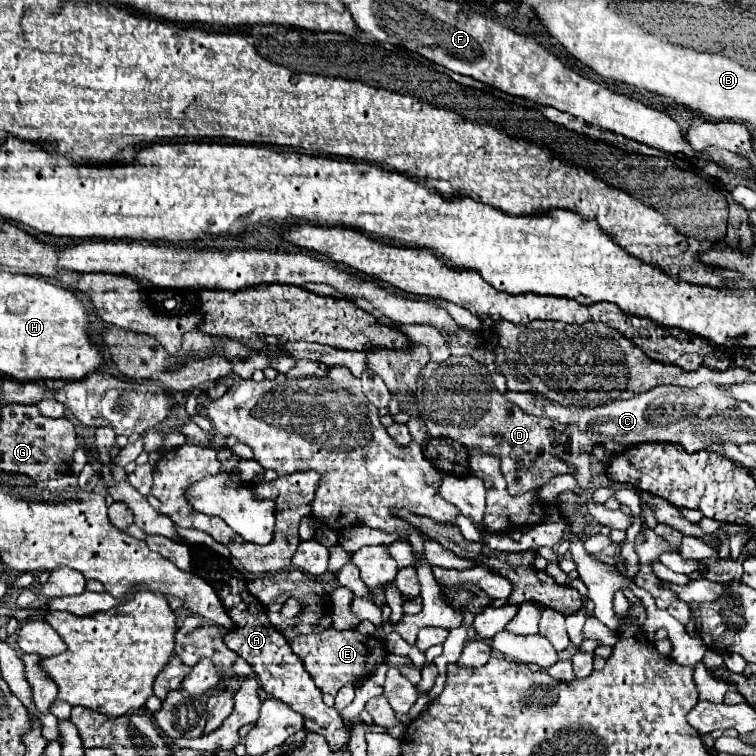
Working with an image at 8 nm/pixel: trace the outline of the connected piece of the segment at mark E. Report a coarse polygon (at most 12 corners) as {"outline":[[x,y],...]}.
{"outline":[[331,627],[289,643],[329,695],[387,657],[381,639]]}

